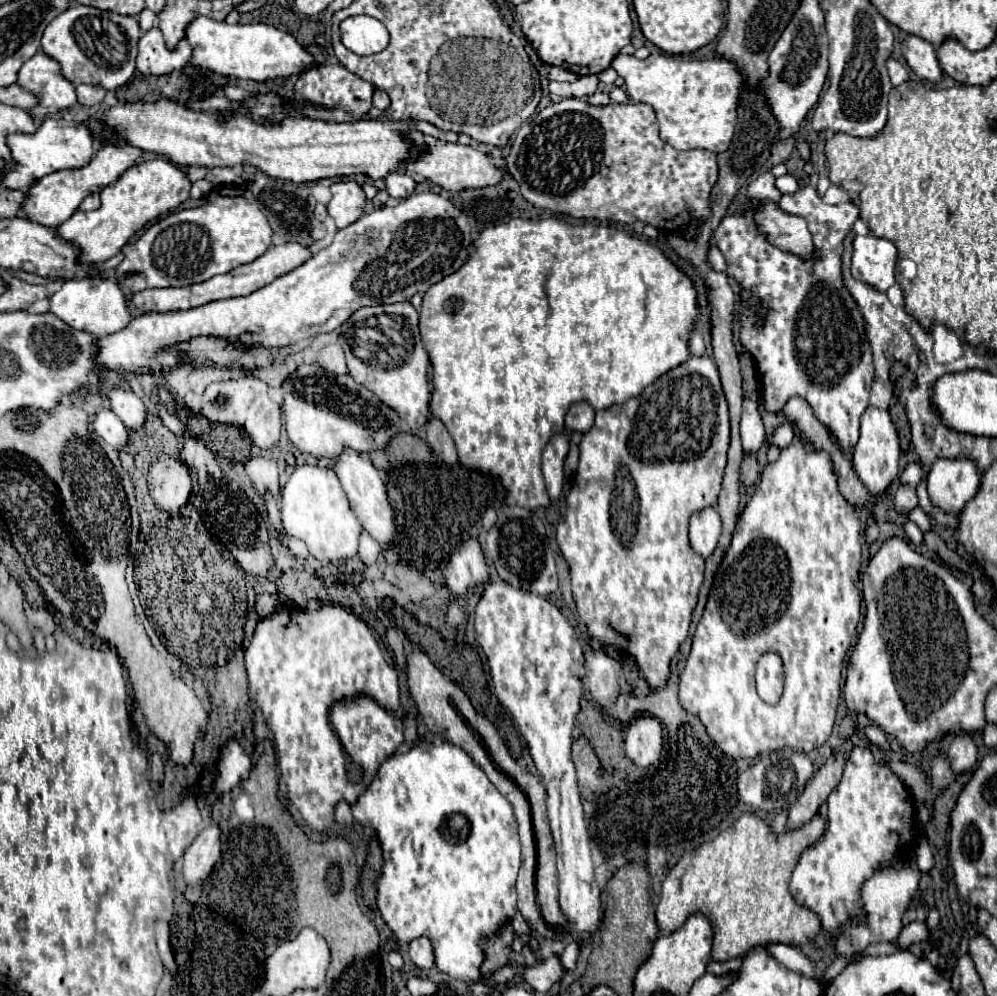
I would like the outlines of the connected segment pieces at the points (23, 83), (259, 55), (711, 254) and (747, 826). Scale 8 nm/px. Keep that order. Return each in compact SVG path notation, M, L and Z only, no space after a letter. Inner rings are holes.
M42 51L20 67L16 83L40 99L30 109L34 121L42 121L58 111L70 111L76 105L74 85L66 81L62 73L58 73L58 63L50 61L50 57L46 57Z
M196 17L186 31L186 39L194 45L194 65L210 69L224 77L238 77L248 81L268 81L276 77L290 77L304 73L314 65L314 55L302 47L290 33L274 25L228 25L208 17Z
M714 243L710 245L710 251L708 251L708 261L710 261L710 265L712 265L716 271L726 271L726 261L724 261L722 253L716 249L716 245L714 245Z
M744 813L716 839L686 853L666 875L656 907L660 933L668 935L682 927L688 915L702 913L714 931L714 961L744 957L758 945L786 943L798 947L812 941L820 933L820 919L810 909L794 903L788 883L802 851L808 849L808 837L814 845L824 829L826 821L816 815L796 831L774 835L762 819Z

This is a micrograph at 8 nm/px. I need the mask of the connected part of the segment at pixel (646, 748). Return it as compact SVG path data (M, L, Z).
M640 715L636 717L624 739L626 757L638 767L658 765L662 759L662 727L656 717Z

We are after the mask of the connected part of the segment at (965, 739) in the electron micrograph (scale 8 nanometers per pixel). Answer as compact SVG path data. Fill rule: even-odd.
M970 735L954 737L954 741L948 747L948 761L950 761L950 769L954 773L970 771L976 765L978 749L976 749L976 745L974 745Z

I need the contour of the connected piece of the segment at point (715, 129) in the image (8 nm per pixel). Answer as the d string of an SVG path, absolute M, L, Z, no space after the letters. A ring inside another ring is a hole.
M666 53L650 55L646 59L636 59L632 55L616 55L610 67L624 79L626 91L632 101L648 103L660 123L660 137L668 145L676 149L706 149L712 153L722 153L728 149L734 137L736 125L736 107L738 107L738 93L742 87L744 77L736 71L736 65L726 59L704 59L704 61L690 61L686 55L672 57Z

